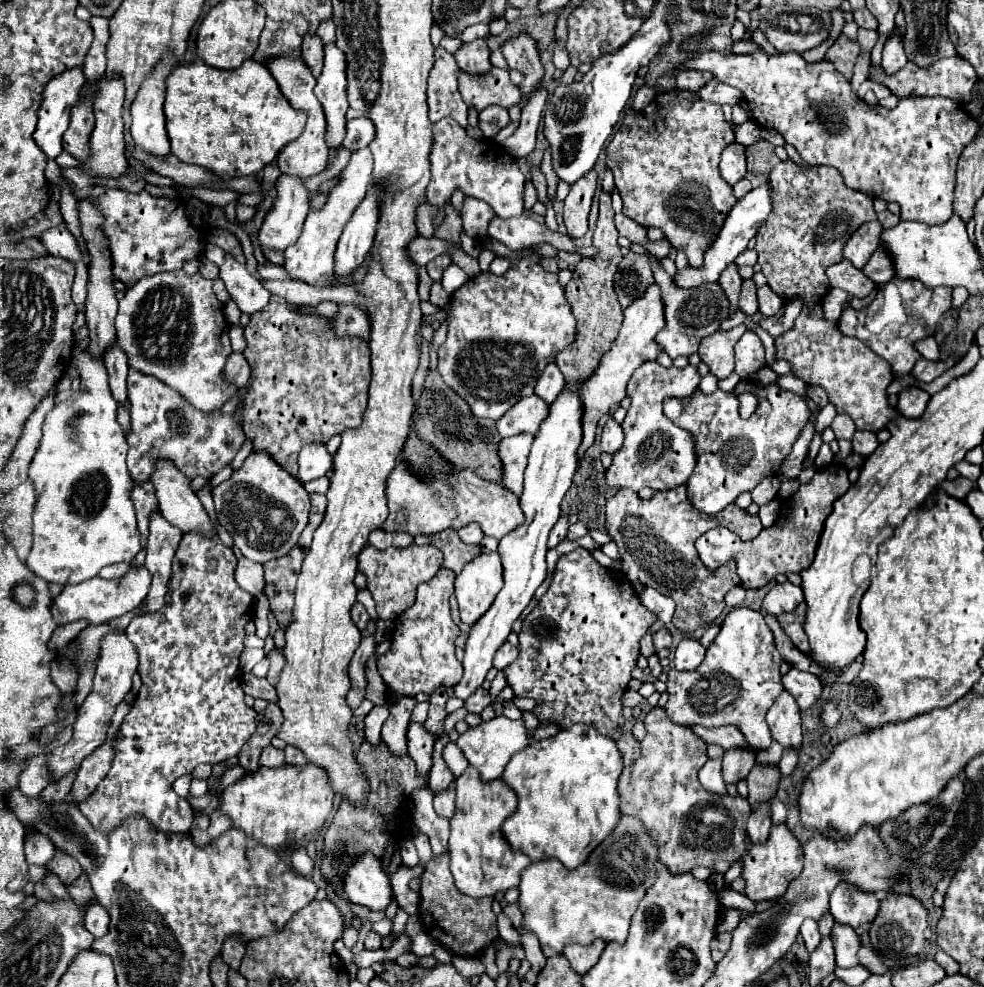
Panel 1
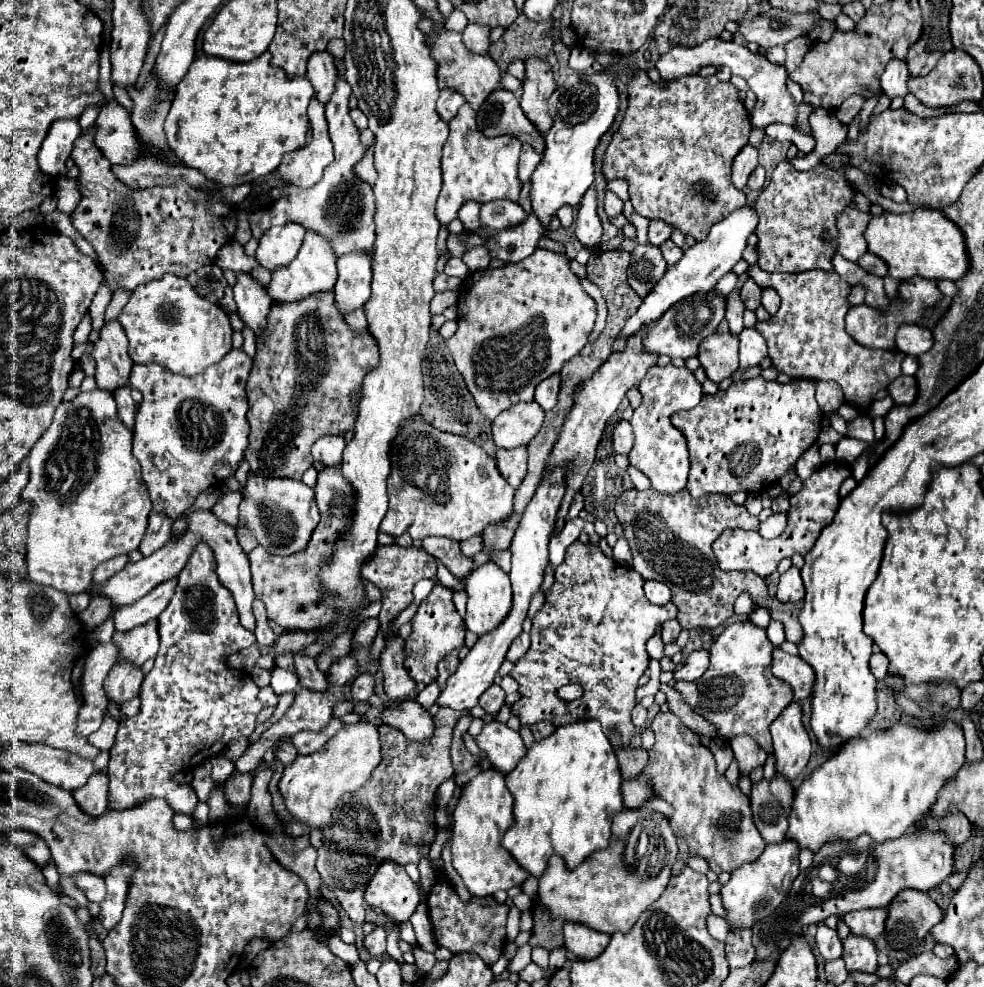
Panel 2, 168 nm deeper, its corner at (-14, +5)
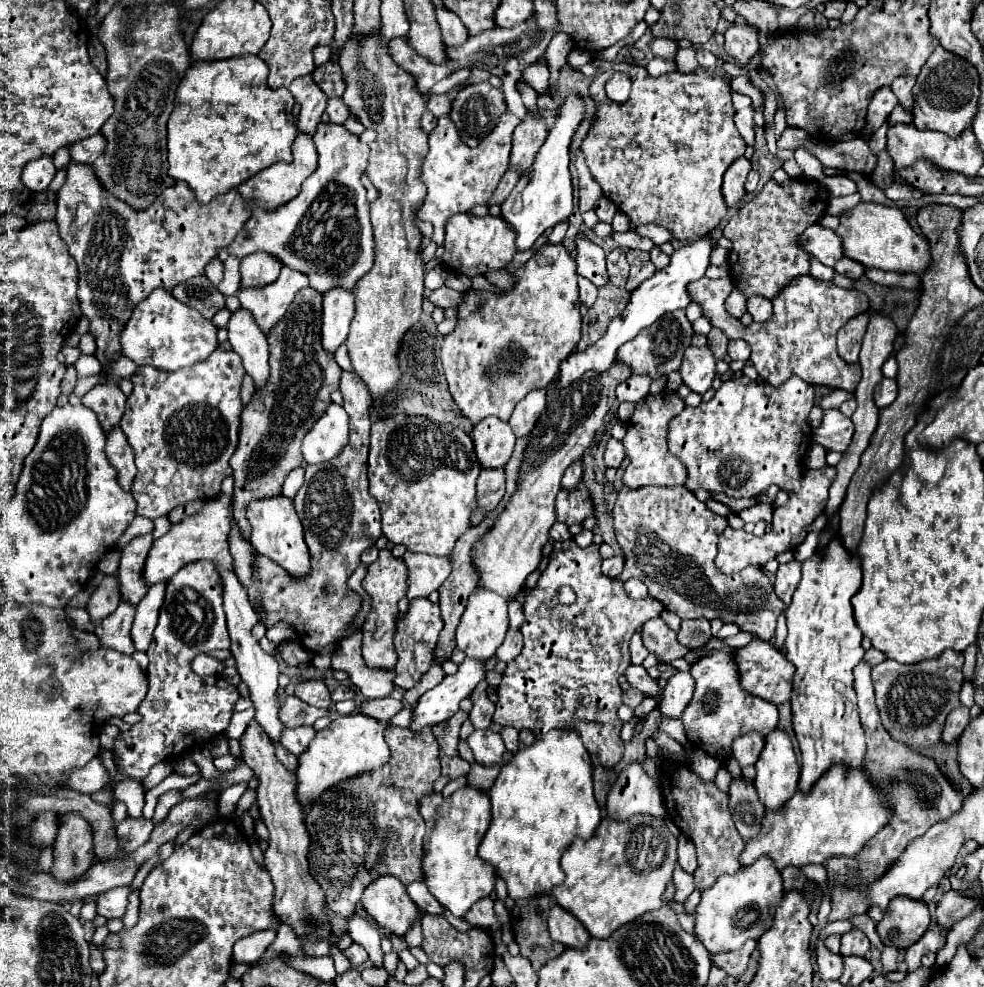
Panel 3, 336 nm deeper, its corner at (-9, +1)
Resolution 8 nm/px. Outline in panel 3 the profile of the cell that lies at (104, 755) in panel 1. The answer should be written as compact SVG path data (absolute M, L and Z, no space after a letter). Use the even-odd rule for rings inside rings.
M69 811L63 815L59 841L55 843L53 855L55 865L51 869L51 875L57 879L75 879L89 869L95 859L93 835L91 825L81 813Z

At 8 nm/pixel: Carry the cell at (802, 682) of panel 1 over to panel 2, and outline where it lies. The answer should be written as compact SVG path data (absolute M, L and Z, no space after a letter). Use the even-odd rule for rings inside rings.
M774 647L774 651L772 651L772 675L786 681L792 687L796 701L810 697L814 673L812 673L812 667L804 659L788 655L780 647Z

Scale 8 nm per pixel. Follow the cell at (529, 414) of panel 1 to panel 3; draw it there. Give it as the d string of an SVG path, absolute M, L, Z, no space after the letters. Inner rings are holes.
M487 417L485 421L479 421L473 429L475 453L479 457L481 467L485 469L505 467L511 459L515 441L517 439L511 425L499 421L497 417Z

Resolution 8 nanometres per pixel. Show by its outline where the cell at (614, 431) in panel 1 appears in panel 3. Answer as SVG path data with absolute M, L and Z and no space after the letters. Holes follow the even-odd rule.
M611 437L609 443L607 443L607 449L605 449L605 465L619 469L623 457L625 457L625 447L623 447L623 443Z

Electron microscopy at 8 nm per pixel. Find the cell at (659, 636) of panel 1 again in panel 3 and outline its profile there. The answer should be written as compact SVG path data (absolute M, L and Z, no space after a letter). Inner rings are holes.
M661 617L651 619L647 625L643 625L643 643L651 653L657 653L663 663L671 663L689 653L689 649L677 641L677 635Z

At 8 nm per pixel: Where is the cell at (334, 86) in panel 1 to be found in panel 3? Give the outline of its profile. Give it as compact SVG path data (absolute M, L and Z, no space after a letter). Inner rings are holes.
M319 123L313 141L319 153L319 167L303 181L301 193L277 209L263 209L255 201L245 201L251 217L229 245L229 253L243 259L255 251L267 251L279 257L283 265L291 265L291 269L303 269L303 273L311 277L311 287L319 293L335 285L353 289L373 265L375 243L369 221L369 201L361 183L369 145L335 123Z

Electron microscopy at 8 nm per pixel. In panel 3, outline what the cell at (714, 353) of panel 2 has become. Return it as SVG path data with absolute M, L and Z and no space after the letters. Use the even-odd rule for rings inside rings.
M709 345L689 347L685 351L683 365L679 371L681 371L683 383L689 385L691 391L703 395L707 389L711 389L711 383L717 375L717 359L711 347Z

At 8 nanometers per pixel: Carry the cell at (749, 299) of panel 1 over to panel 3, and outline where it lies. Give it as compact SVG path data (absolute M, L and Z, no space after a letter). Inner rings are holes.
M733 289L731 295L725 301L725 307L727 307L729 315L733 315L733 317L739 319L747 311L747 297L745 297L745 293L739 291L739 289Z

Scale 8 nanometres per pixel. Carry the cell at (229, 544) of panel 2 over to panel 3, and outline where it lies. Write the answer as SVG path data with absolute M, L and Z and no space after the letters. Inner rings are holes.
M217 565L217 571L221 575L221 581L223 581L223 607L225 607L225 615L227 615L227 629L229 629L229 637L231 637L231 653L237 661L237 671L241 675L241 679L249 685L249 691L251 691L251 701L255 703L255 721L265 729L265 733L271 737L273 743L279 741L279 735L283 731L283 723L279 721L277 717L277 711L279 711L279 699L277 699L277 677L279 677L279 665L277 665L277 659L269 653L265 653L259 643L255 641L255 637L251 635L251 627L259 621L251 603L249 603L249 597L247 597L247 589L241 585L241 581L237 579L235 571L231 569L225 569L221 565Z

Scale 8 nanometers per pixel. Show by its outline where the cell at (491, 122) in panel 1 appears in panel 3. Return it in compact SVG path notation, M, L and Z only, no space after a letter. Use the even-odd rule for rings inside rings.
M483 81L477 85L467 85L457 93L451 109L451 119L461 139L469 147L475 147L499 125L499 119L505 111L507 103L501 89L495 89Z

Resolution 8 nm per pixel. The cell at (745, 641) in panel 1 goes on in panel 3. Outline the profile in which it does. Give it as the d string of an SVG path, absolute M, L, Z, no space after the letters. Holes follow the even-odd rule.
M731 647L709 651L705 657L701 657L697 663L691 665L691 675L695 679L695 693L691 703L685 709L685 715L687 715L685 725L699 727L697 745L705 753L715 755L719 759L729 755L729 749L735 737L751 731L767 735L779 723L779 711L775 703L755 697L741 687L741 677L739 677L733 651L735 649Z

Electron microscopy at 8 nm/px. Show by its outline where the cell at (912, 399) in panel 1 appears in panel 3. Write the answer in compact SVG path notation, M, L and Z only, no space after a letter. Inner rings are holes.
M885 377L875 389L875 405L877 407L887 407L895 401L895 397L897 397L897 381Z

